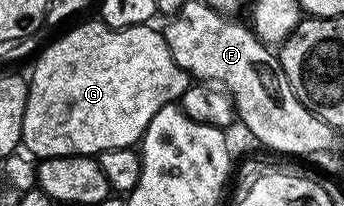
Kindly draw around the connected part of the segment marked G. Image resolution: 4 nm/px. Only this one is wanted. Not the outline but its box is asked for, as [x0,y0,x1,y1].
[21,20,193,159]

